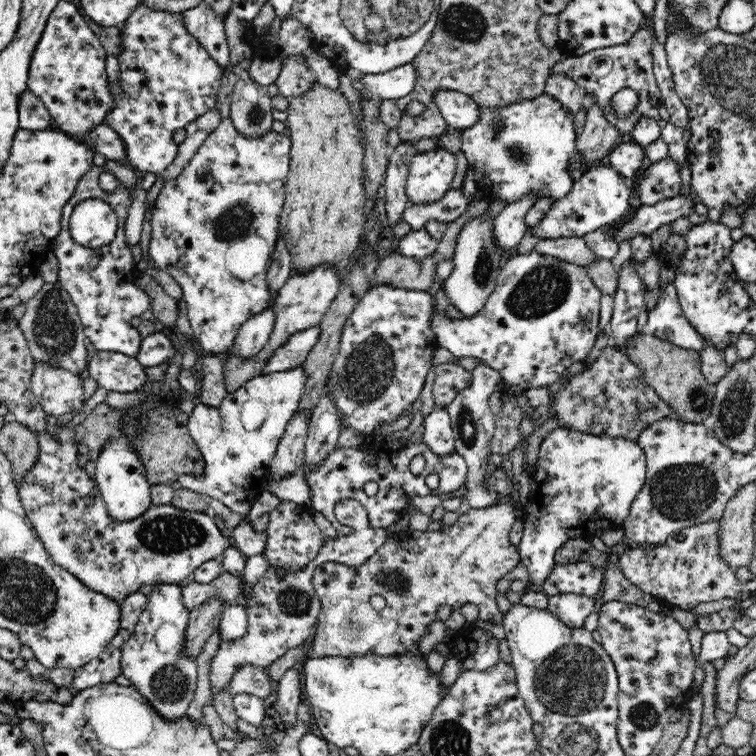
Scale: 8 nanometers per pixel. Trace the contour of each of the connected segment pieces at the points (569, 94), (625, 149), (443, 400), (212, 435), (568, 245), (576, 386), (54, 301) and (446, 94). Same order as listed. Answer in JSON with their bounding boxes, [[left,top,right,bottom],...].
[[545,74,585,114],[605,138,644,178],[432,363,470,406],[177,365,308,515],[535,237,601,269],[551,345,672,441],[18,283,87,374],[433,89,480,131]]

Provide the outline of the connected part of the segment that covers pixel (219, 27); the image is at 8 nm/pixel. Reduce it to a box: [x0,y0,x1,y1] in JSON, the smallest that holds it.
[185,4,230,69]

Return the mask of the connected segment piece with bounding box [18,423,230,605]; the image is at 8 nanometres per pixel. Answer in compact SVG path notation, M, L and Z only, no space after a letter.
M66 423L59 426L59 432L56 435L52 435L47 430L37 433L37 443L39 444L38 460L34 461L34 466L32 466L30 471L24 476L24 479L22 479L22 482L18 485L18 489L21 504L24 506L27 518L30 520L32 527L35 529L37 536L45 546L48 554L52 557L52 560L58 566L67 570L70 574L73 574L78 580L81 580L82 584L85 584L90 588L90 591L98 592L98 594L104 595L106 599L110 599L114 601L114 603L122 605L122 602L128 598L128 596L138 593L142 586L146 586L146 584L179 584L182 580L186 580L186 578L188 578L196 568L202 566L202 564L210 562L210 560L218 556L222 556L224 550L230 546L229 540L224 539L222 533L220 533L220 529L216 527L216 522L210 512L201 513L196 511L186 511L182 508L172 506L169 503L152 505L140 516L136 516L136 518L132 518L132 520L126 520L126 522L115 520L107 511L105 501L101 496L96 479L86 472L85 468L82 468L82 466L78 464L78 455L80 452L76 446L76 442L74 442L74 434L75 429L72 429L72 427Z

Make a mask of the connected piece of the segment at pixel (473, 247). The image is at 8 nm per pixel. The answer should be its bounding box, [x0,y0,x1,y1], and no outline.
[444,210,504,318]

